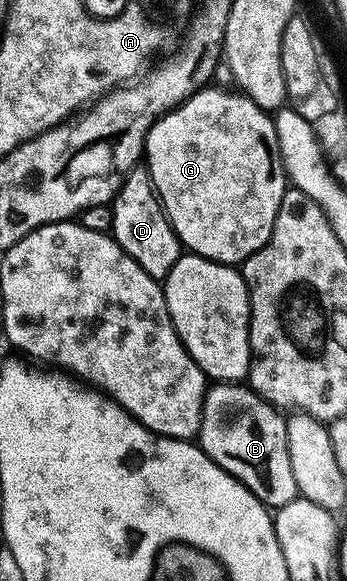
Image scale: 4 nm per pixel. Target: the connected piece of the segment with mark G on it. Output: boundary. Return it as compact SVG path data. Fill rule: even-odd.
M205 86L200 91L193 92L187 100L182 101L181 104L177 104L175 108L169 109L159 120L152 123L152 129L148 131L148 136L144 140L143 159L146 161L146 167L152 179L156 197L160 199L160 204L164 208L166 218L170 222L174 234L179 238L181 245L191 255L210 258L219 264L240 266L243 265L245 260L250 258L250 254L254 254L258 250L262 250L262 246L266 246L266 242L274 230L274 218L278 218L278 206L282 206L282 194L286 187L284 159L280 156L275 119L265 109L259 108L243 92L239 90L223 92L220 88L212 87Z

